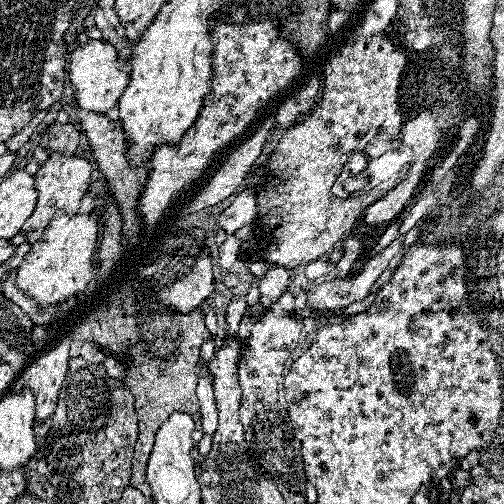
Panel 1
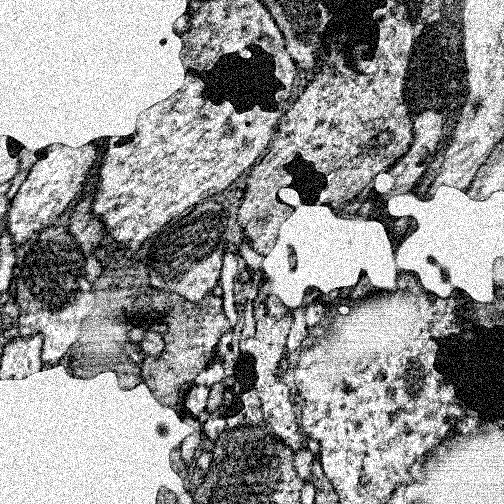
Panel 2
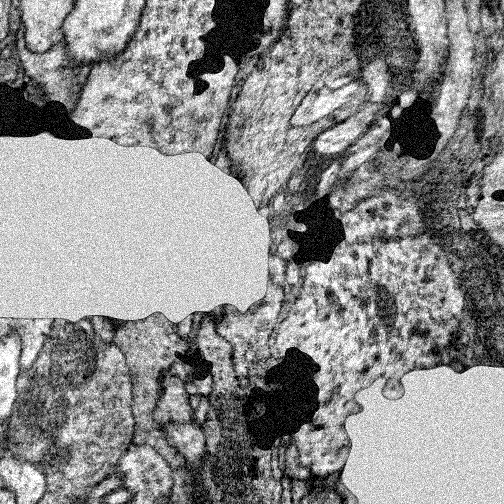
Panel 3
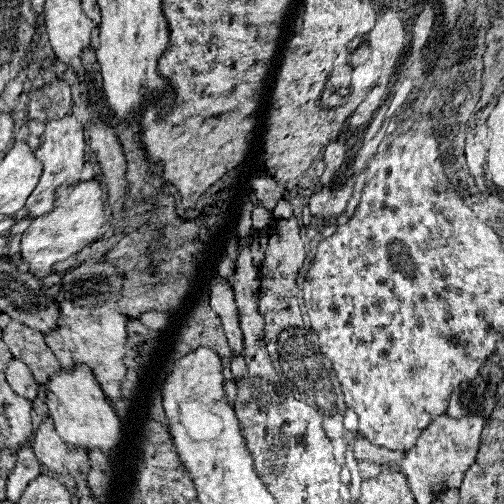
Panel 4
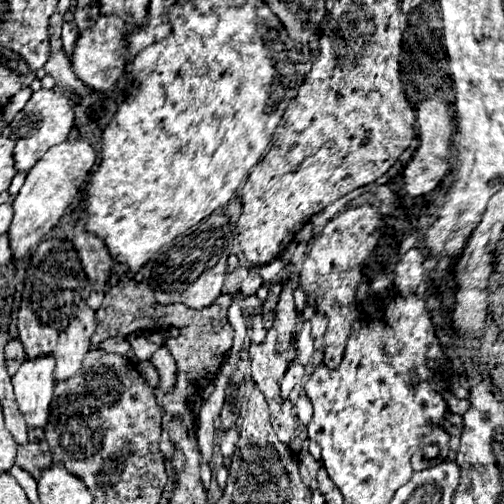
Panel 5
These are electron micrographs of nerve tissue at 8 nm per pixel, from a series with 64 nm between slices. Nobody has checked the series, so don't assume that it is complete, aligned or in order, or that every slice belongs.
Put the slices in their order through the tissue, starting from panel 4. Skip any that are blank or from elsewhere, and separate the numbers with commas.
4, 1, 3, 2, 5

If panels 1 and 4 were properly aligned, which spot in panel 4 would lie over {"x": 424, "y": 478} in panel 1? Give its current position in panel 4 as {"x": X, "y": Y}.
{"x": 454, "y": 379}

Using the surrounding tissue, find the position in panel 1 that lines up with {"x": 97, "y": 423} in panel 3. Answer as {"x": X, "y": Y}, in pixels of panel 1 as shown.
{"x": 107, "y": 467}

